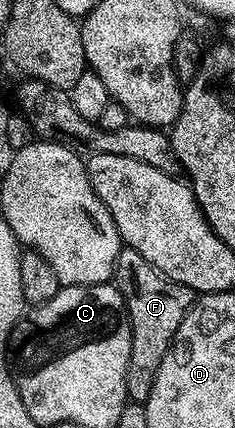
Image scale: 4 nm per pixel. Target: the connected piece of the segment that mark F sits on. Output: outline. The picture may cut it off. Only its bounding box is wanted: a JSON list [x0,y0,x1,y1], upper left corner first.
[113,247,197,403]

